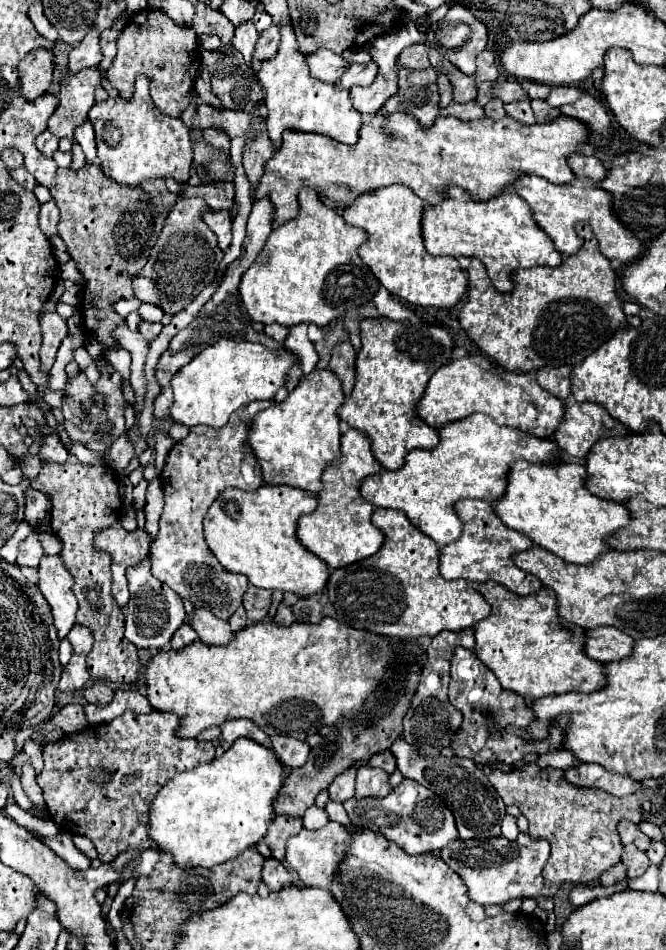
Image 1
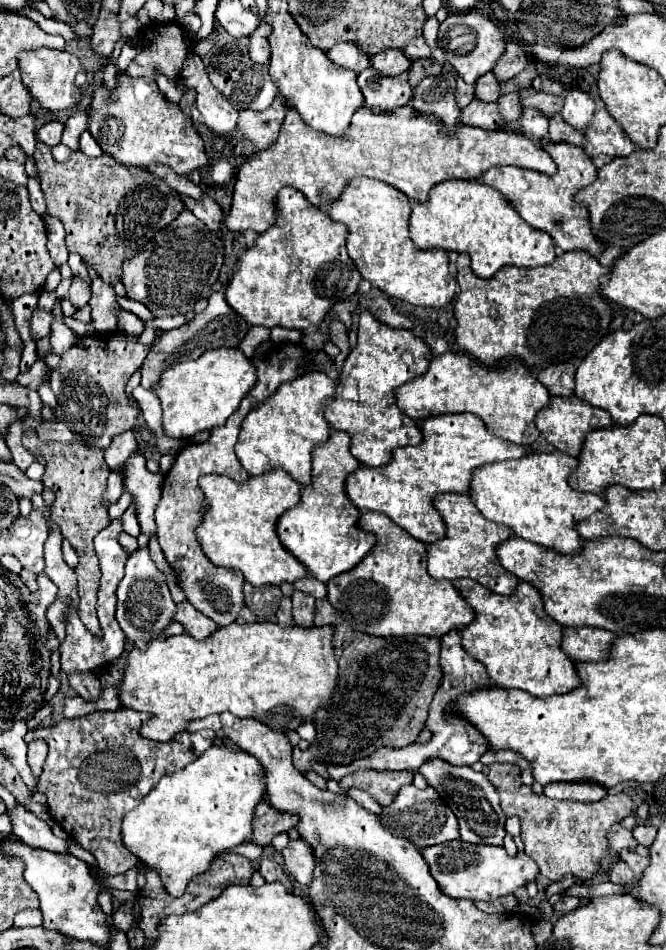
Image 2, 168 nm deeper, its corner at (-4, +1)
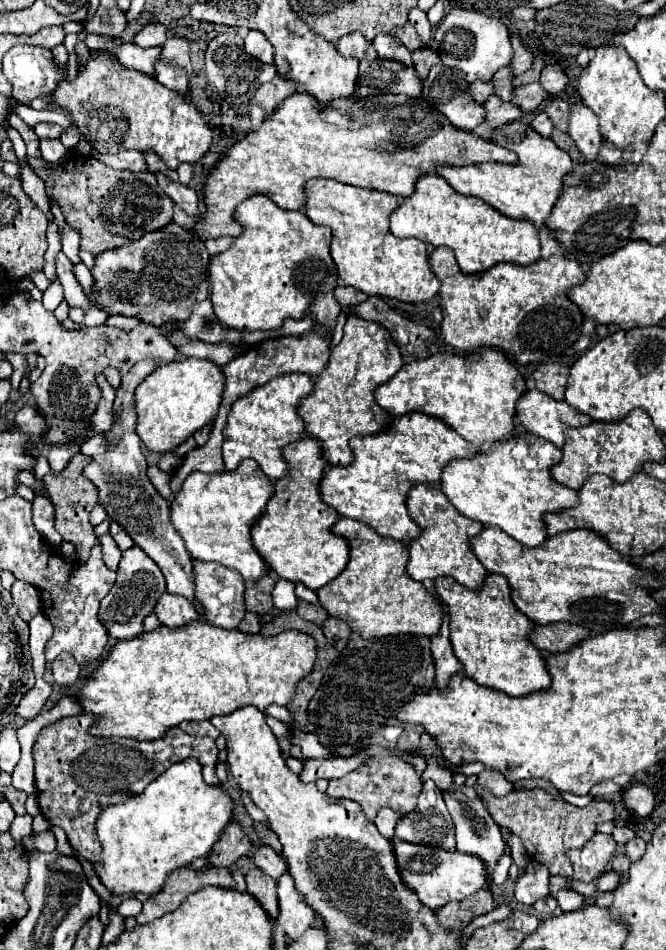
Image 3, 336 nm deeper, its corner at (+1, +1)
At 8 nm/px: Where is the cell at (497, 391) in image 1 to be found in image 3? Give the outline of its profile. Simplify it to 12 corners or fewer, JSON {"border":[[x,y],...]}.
{"border":[[499,350],[437,352],[375,390],[487,448],[525,380]]}

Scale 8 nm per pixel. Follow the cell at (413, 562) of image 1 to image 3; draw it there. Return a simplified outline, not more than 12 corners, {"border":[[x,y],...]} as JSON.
{"border":[[339,518],[349,562],[317,590],[361,638],[435,636],[443,606],[405,544]]}

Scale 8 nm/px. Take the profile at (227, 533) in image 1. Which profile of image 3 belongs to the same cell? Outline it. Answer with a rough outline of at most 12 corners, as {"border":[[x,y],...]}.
{"border":[[251,458],[191,472],[171,522],[195,560],[255,580],[251,526],[271,480]]}

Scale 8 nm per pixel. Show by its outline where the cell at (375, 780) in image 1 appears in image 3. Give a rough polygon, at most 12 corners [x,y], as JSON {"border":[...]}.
{"border":[[371,756],[327,796],[409,814],[423,786],[411,764]]}

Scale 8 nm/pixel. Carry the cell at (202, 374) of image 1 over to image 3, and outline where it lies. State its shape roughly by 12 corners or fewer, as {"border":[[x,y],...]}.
{"border":[[185,358],[135,390],[135,432],[171,452],[213,422],[223,372]]}

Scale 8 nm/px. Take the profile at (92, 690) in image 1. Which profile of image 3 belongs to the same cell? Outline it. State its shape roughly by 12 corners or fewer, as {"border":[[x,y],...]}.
{"border":[[63,652],[51,670],[57,684],[69,686],[79,680],[77,660]]}

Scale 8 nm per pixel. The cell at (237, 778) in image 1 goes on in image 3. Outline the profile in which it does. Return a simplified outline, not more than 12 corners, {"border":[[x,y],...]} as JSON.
{"border":[[195,758],[95,820],[101,884],[147,896],[231,820]]}

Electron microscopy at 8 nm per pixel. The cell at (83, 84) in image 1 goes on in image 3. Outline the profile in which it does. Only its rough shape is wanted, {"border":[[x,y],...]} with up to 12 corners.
{"border":[[21,44],[3,56],[19,102],[47,98],[63,78],[51,50]]}

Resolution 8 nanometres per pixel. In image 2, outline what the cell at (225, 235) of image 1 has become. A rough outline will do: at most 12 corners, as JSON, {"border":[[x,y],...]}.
{"border":[[204,196],[186,204],[210,230],[222,232],[222,208]]}

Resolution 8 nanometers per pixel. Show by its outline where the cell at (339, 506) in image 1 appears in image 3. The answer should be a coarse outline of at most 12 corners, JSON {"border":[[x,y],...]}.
{"border":[[311,436],[287,444],[251,528],[277,578],[319,590],[349,560],[319,496],[327,462]]}

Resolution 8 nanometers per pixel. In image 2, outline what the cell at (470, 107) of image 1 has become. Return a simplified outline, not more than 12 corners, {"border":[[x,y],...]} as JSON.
{"border":[[472,100],[460,122],[484,130],[502,124],[498,104]]}

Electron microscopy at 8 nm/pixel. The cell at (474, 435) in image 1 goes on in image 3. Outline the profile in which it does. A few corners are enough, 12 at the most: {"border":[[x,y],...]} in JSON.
{"border":[[421,412],[355,436],[327,466],[321,500],[407,544],[413,484],[439,484],[477,454]]}

